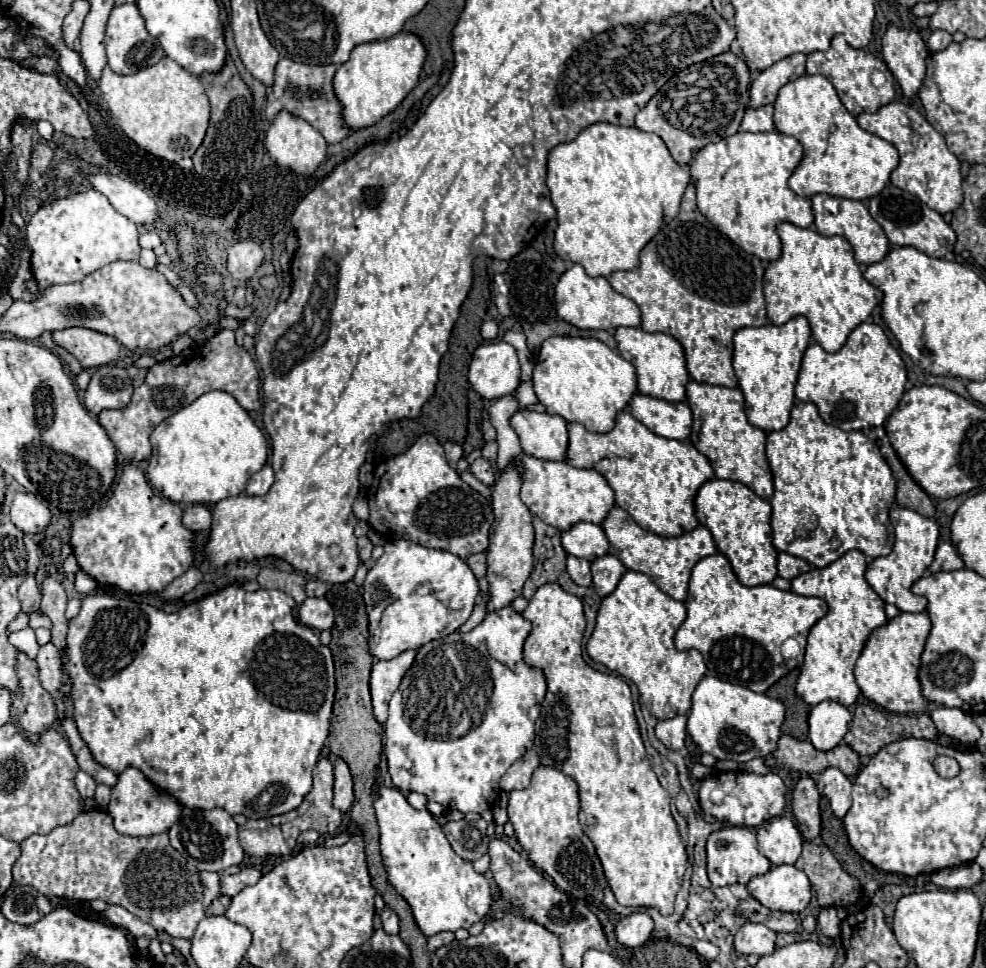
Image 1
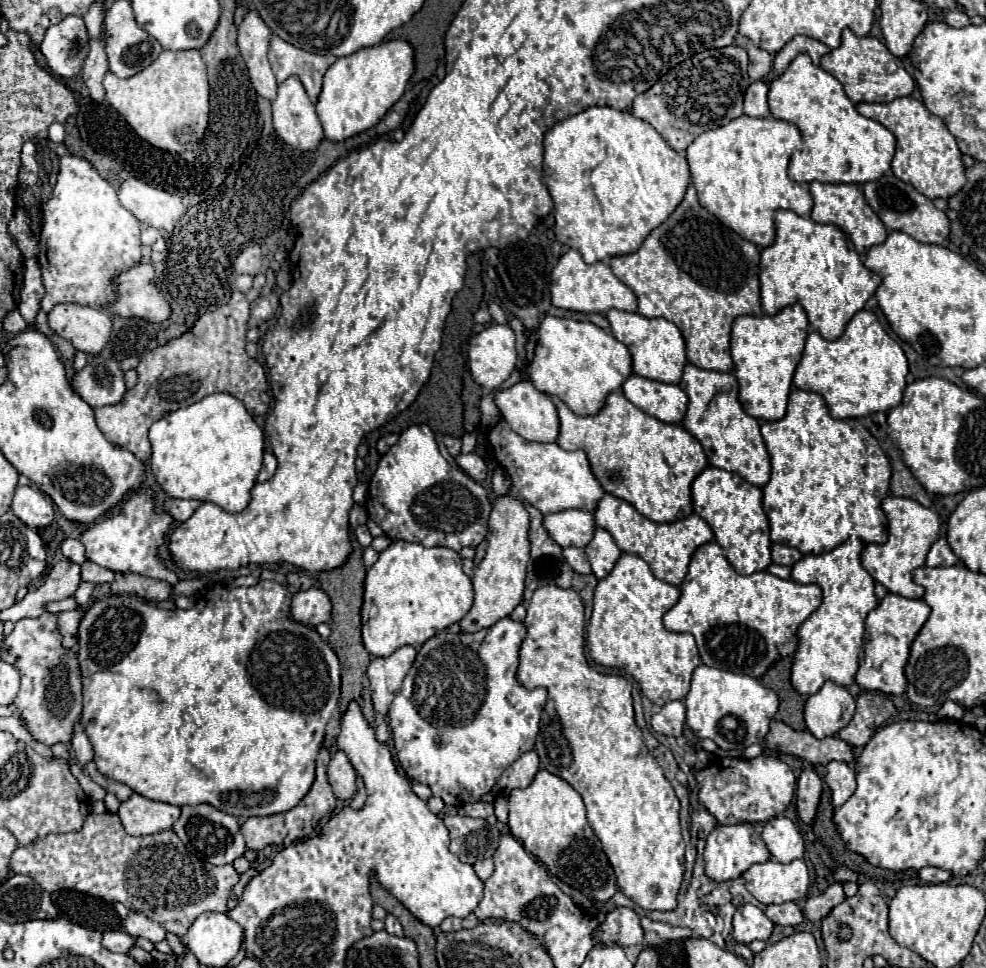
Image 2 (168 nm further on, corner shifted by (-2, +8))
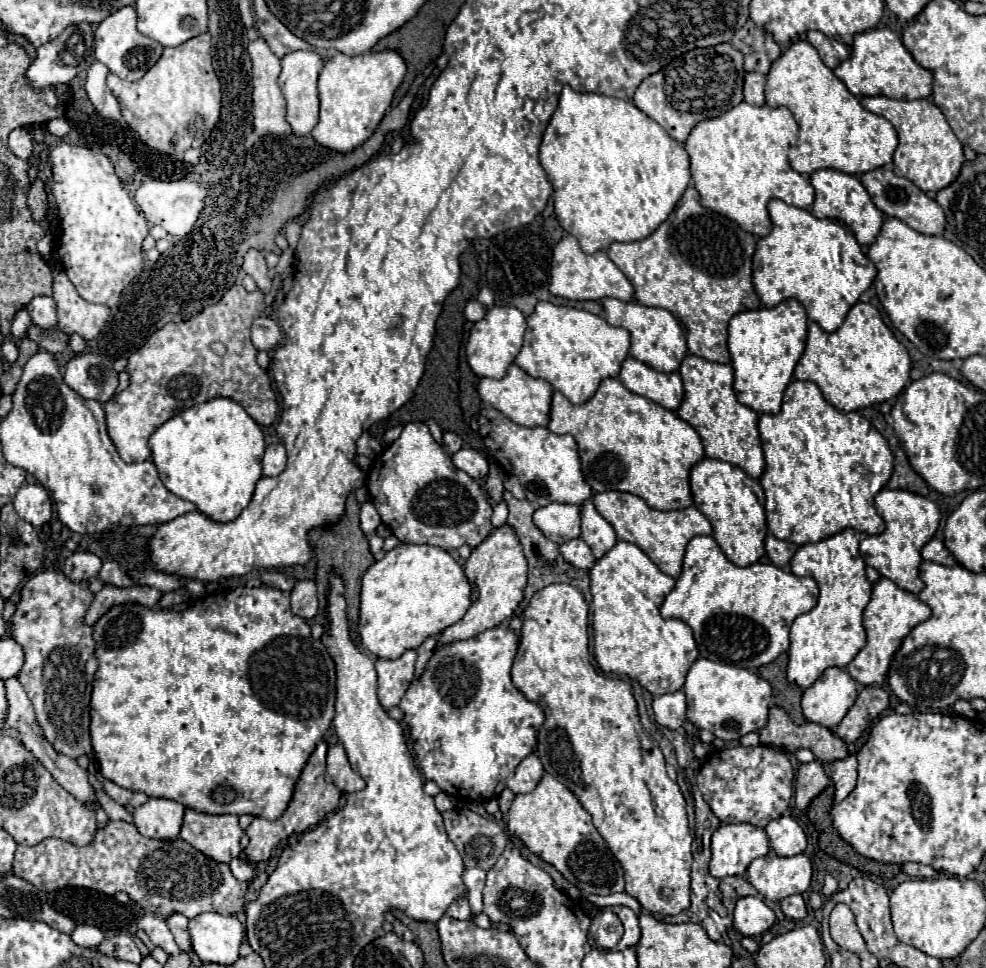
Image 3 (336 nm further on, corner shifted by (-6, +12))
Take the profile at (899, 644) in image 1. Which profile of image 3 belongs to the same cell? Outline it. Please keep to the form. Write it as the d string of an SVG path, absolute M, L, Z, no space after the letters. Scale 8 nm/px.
M880 578L872 586L872 596L868 606L864 608L864 628L866 628L866 646L852 658L852 662L846 666L850 676L858 680L864 686L874 686L874 684L884 684L888 666L892 662L894 652L900 648L904 636L924 620L928 620L932 610L920 602L912 592L906 592L898 588L892 580Z

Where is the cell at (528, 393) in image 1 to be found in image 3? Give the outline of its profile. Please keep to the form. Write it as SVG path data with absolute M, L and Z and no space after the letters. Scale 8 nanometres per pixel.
M618 378L602 380L596 394L581 405L573 405L562 393L554 391L548 428L556 434L574 436L578 444L584 480L588 482L594 494L606 490L630 492L644 498L646 504L656 510L680 510L692 504L688 476L690 468L704 458L700 436L696 434L696 430L692 430L692 426L688 426L688 422L680 420L672 410L666 410L640 394L632 394Z

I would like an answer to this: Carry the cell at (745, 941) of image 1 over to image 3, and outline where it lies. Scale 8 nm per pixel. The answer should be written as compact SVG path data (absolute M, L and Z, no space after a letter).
M756 896L738 898L734 908L734 928L740 934L758 938L766 930L770 930L774 922L776 922L776 914L772 912L772 908L764 904L762 898Z

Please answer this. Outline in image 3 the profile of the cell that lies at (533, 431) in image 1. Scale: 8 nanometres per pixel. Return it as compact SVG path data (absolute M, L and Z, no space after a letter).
M510 364L504 378L482 378L478 384L478 394L482 402L490 404L492 408L500 410L508 420L520 424L520 426L548 426L548 414L550 414L550 400L552 400L552 386L546 380L532 378L530 374L522 372L520 366Z

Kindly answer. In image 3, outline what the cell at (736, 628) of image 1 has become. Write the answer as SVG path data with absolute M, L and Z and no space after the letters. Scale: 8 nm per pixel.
M694 536L686 546L682 572L676 578L676 586L664 598L660 614L664 618L678 618L692 628L702 658L756 672L760 666L776 660L782 652L788 650L790 646L788 630L794 618L804 612L810 612L816 606L816 602L818 602L818 586L814 578L800 578L774 564L760 564L760 562L738 568L724 556L724 552L720 550L720 546L712 536Z

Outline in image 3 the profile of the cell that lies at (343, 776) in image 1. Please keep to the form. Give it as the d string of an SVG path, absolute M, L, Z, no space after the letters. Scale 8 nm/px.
M334 744L328 750L326 778L328 778L328 782L332 782L342 792L360 792L366 786L364 780L352 770L342 744Z

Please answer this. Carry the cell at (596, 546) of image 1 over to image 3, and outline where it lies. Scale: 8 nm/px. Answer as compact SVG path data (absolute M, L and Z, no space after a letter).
M552 502L534 512L534 524L556 544L564 544L580 536L580 508L574 504Z

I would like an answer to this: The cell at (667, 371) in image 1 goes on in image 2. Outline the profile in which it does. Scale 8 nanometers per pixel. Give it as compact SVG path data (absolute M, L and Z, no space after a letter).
M608 310L606 318L610 322L614 338L628 346L632 354L632 368L634 374L664 382L664 384L678 384L686 366L686 346L680 330L664 320L664 318L644 318L638 312L622 312L622 310Z

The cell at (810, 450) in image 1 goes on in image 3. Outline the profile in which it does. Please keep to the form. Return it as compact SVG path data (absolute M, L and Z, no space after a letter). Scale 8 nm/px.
M792 380L784 392L782 410L778 414L762 414L758 420L766 470L760 478L764 488L764 510L768 530L798 546L824 540L844 528L854 528L864 534L880 534L884 520L874 508L874 496L886 486L892 474L892 452L882 434L858 412L840 412L828 404L814 382Z

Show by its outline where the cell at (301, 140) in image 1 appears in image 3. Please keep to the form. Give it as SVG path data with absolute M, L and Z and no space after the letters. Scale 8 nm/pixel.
M292 50L292 54L286 54L280 60L280 64L282 64L282 72L280 72L278 84L282 88L282 94L284 94L286 106L288 106L286 120L292 126L296 136L310 134L312 128L318 122L318 90L316 90L316 80L318 80L318 74L320 74L322 66L324 66L322 54L316 52L316 50Z

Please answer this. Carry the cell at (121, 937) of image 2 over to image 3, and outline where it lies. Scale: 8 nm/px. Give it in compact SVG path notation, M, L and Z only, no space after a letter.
M80 924L74 932L72 932L72 942L76 942L82 948L92 948L96 944L100 944L104 940L104 932L98 930L96 926L86 926Z

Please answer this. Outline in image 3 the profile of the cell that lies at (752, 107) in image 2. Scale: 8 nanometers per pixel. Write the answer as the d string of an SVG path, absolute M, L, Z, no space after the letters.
M746 72L746 76L744 76L744 102L762 106L764 104L764 82L766 82L764 74Z

